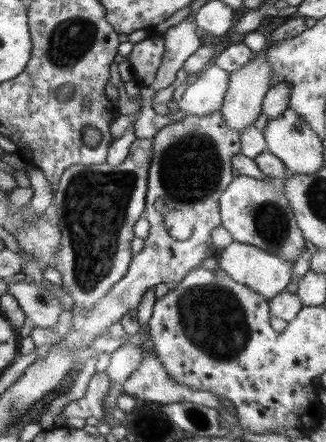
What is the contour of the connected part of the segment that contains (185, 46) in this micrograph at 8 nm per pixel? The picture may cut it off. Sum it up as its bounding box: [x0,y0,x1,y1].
[152,18,202,91]

